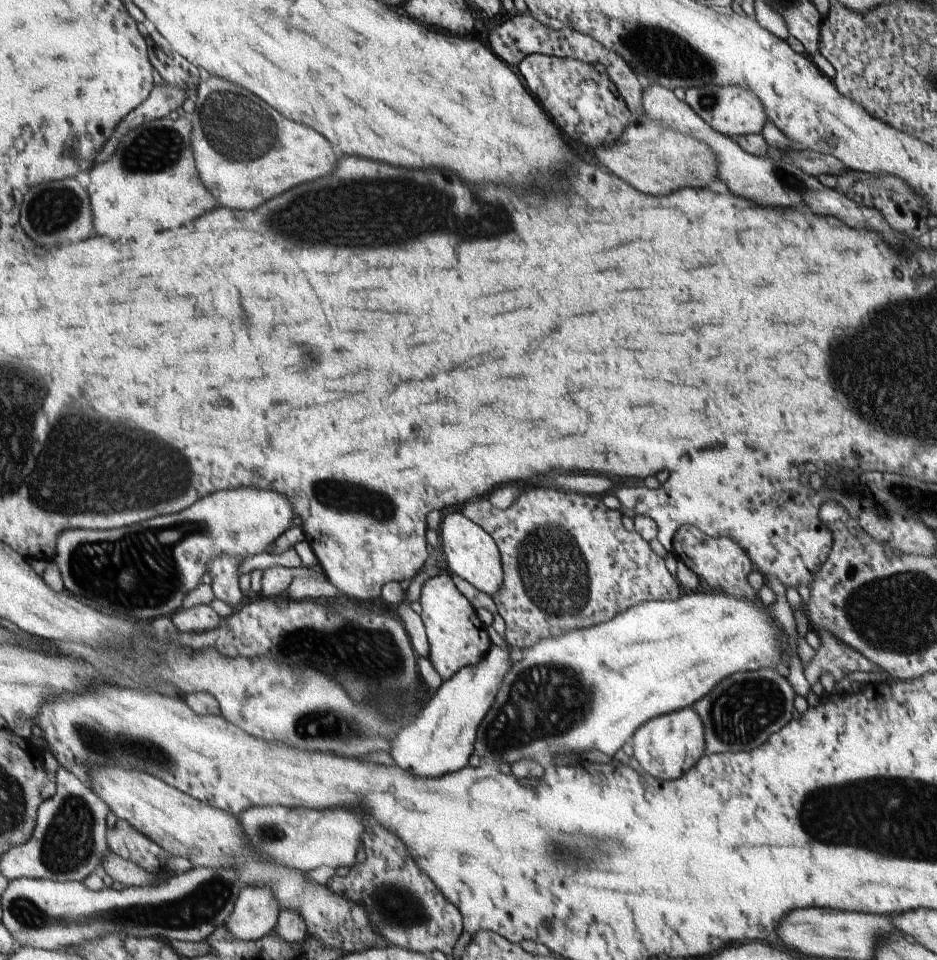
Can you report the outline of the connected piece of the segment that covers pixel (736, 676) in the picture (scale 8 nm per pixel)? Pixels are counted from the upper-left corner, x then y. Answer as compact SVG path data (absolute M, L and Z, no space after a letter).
M761 668L755 671L734 673L730 677L723 678L715 686L712 694L705 694L693 707L698 711L705 726L706 753L723 753L724 751L749 751L758 749L768 737L778 732L792 720L794 714L794 688L788 683L787 677L772 669Z

